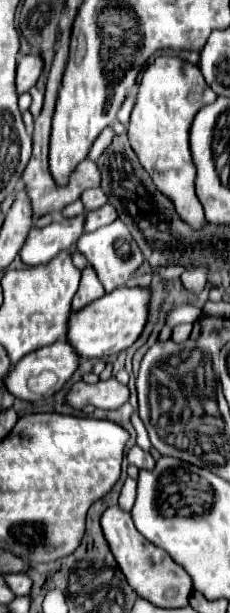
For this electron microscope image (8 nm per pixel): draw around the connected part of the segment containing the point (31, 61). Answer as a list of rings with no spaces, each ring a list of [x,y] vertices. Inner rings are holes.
[[[39,53],[23,55],[17,65],[17,93],[29,91],[37,83],[41,71],[43,71],[43,57]]]

